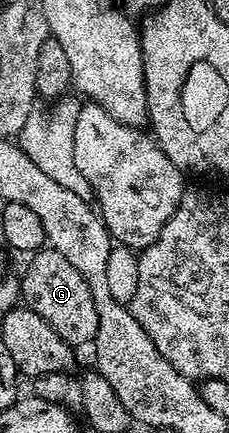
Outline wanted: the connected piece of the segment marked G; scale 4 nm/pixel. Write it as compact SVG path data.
M44 247L40 251L34 252L30 259L32 261L28 265L27 271L21 277L21 297L24 304L39 313L70 346L79 347L87 341L92 342L98 331L98 309L90 280L86 279L80 268L72 265L67 257L52 247Z

